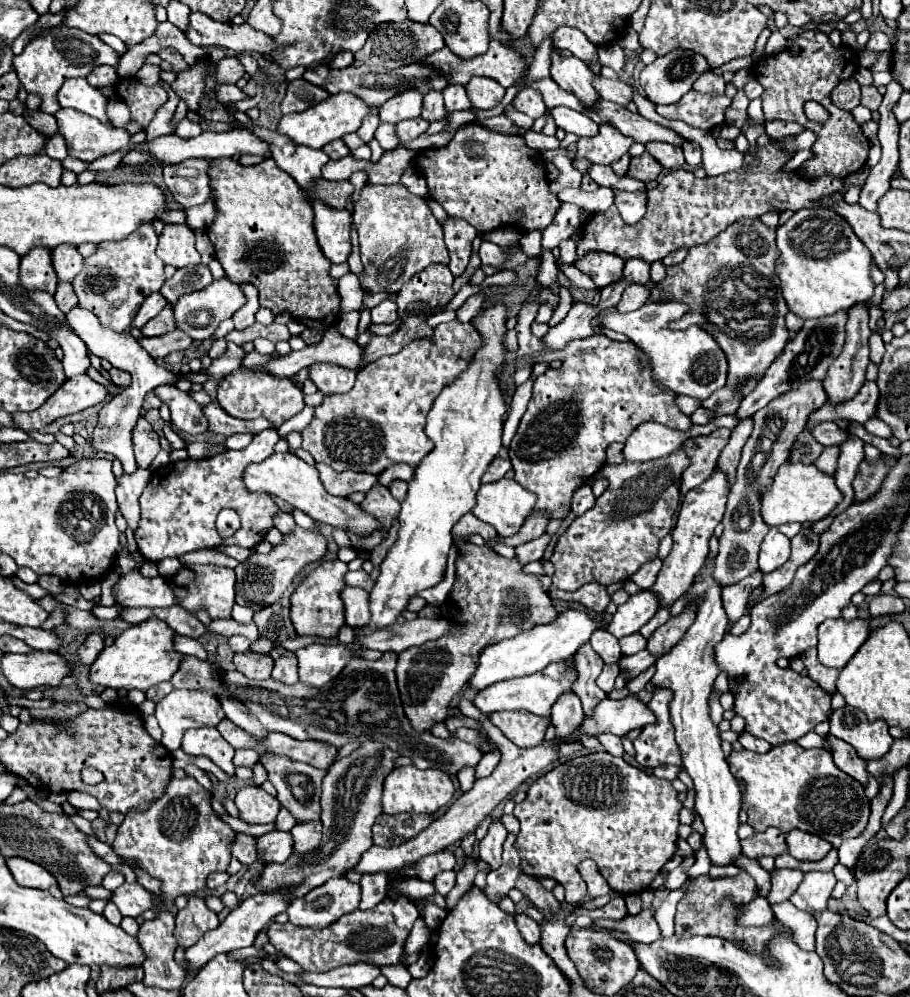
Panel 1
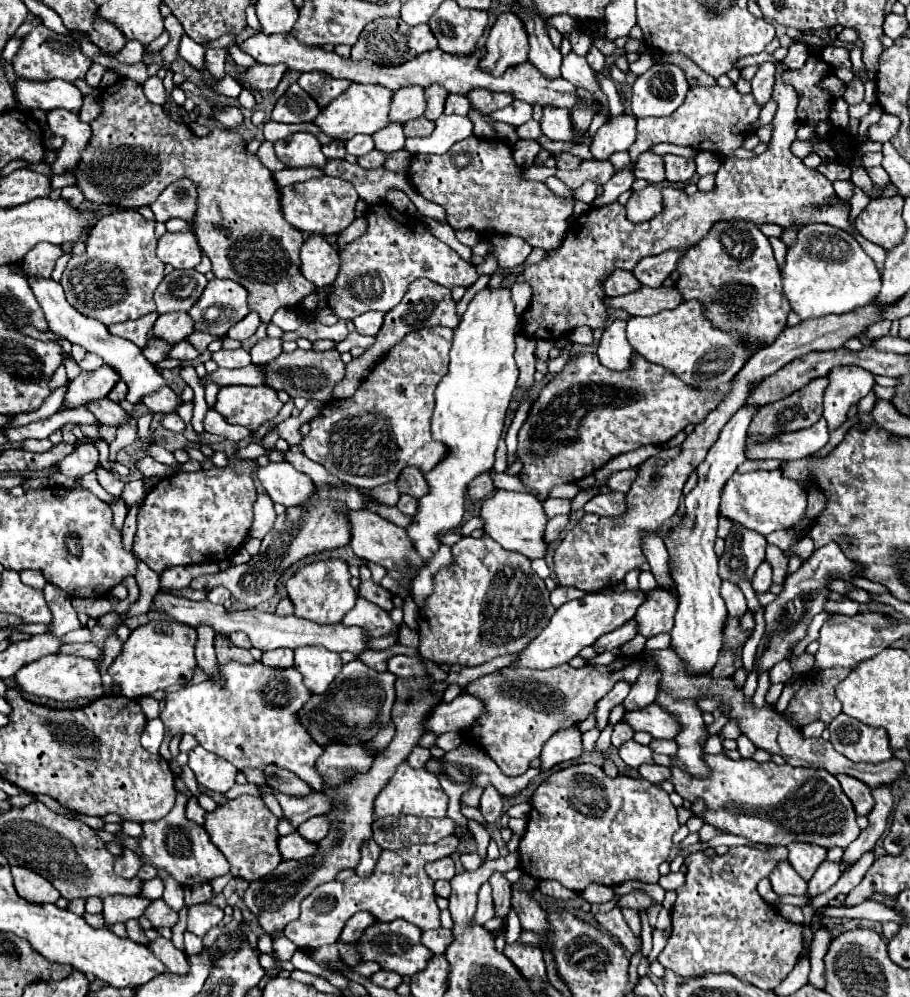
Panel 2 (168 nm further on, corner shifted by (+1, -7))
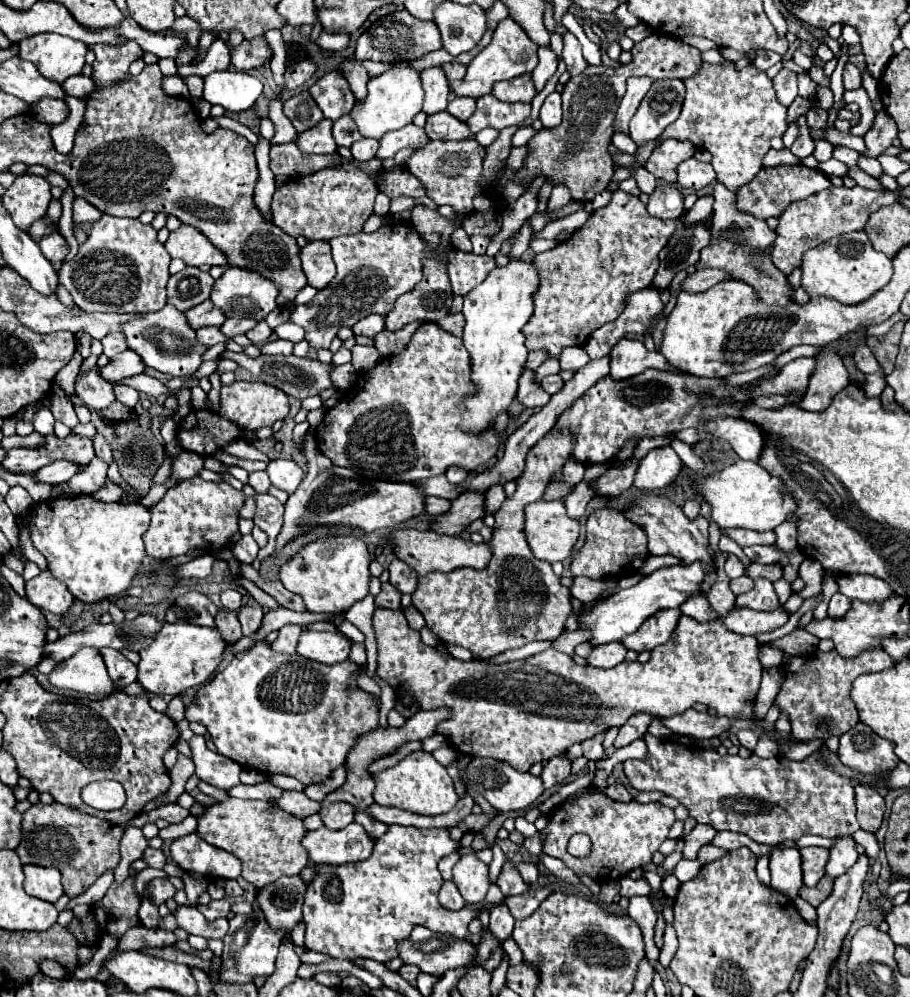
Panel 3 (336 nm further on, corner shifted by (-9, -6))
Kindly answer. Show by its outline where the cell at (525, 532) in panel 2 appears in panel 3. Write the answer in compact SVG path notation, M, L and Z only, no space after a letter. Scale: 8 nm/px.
M540 499L526 507L526 539L536 559L548 561L548 563L568 559L578 541L578 535L580 535L580 521L574 521L572 517L568 517L564 501L542 501Z

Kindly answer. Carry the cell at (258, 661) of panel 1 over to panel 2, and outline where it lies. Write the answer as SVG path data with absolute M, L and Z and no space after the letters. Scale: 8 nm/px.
M216 634L216 642L214 642L214 644L216 644L216 656L218 656L218 662L220 662L220 664L232 662L232 660L236 660L236 662L240 662L240 664L250 664L250 662L254 660L248 650L234 646L234 644L228 640L228 636L224 636L224 634Z

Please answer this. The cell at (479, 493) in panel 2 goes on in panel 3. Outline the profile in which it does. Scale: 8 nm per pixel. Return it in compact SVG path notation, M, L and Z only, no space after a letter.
M466 491L450 507L448 513L432 517L430 529L440 535L460 535L472 521L484 515L484 495Z

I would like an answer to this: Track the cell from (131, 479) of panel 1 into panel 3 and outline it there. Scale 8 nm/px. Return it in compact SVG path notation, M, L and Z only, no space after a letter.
M96 433L96 435L92 437L92 441L94 441L96 455L98 455L100 459L104 459L106 463L110 463L110 461L112 461L112 449L110 449L110 443L108 443L100 433Z

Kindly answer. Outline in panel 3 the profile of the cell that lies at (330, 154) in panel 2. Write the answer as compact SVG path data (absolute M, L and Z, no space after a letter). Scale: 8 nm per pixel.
M342 115L338 121L334 121L334 139L344 147L350 147L354 141L362 139L362 135L358 133L358 125L354 125L354 119L350 115Z

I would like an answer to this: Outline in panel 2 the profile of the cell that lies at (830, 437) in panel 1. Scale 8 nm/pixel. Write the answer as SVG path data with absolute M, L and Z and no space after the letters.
M820 418L814 426L798 432L780 434L774 440L762 440L752 436L746 440L746 458L750 460L766 460L766 458L780 458L780 460L800 460L808 458L810 454L822 450L828 444L828 428L824 418Z

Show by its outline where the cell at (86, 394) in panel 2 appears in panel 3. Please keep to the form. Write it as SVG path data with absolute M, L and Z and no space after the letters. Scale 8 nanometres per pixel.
M126 349L126 351L118 353L118 357L110 359L110 363L100 369L100 373L106 381L116 383L116 381L122 381L126 377L140 375L144 369L146 369L146 365L144 365L142 357L138 357L138 353Z

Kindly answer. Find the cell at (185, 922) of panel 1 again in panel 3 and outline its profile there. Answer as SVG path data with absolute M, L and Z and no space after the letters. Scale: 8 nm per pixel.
M220 899L220 901L210 901L208 905L198 905L198 911L208 919L208 921L214 921L218 917L228 917L230 913L230 903L226 899Z

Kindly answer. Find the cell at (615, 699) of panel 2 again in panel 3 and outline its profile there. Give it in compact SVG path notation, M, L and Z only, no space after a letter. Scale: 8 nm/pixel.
M598 733L596 737L586 739L586 741L582 743L582 755L584 755L588 761L598 761L598 759L604 757L602 739L604 739L604 733Z

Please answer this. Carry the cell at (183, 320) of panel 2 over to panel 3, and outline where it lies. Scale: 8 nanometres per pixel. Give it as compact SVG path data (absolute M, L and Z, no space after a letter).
M208 299L206 303L200 303L200 305L192 307L190 311L186 311L186 319L194 329L200 329L206 325L220 327L226 321L226 315Z

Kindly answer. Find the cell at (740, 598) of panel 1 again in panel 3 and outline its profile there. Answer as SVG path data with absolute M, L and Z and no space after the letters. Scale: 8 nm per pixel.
M742 575L742 577L730 581L730 589L732 589L736 595L746 593L746 591L750 591L752 587L754 587L754 581L752 581L748 575Z

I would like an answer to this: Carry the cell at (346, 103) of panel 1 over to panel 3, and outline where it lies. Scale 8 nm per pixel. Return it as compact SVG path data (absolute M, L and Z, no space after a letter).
M396 67L390 73L382 73L368 81L368 95L364 103L354 105L350 115L360 127L360 133L364 137L380 139L384 133L402 129L404 125L412 123L414 115L422 111L422 101L424 101L424 89L420 83L420 73L412 67Z

